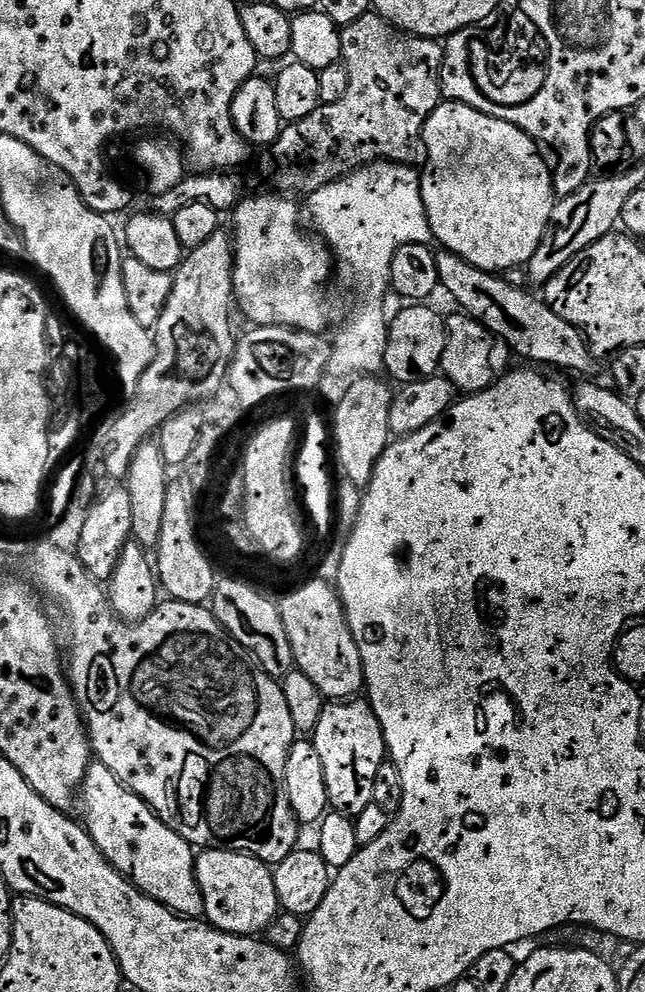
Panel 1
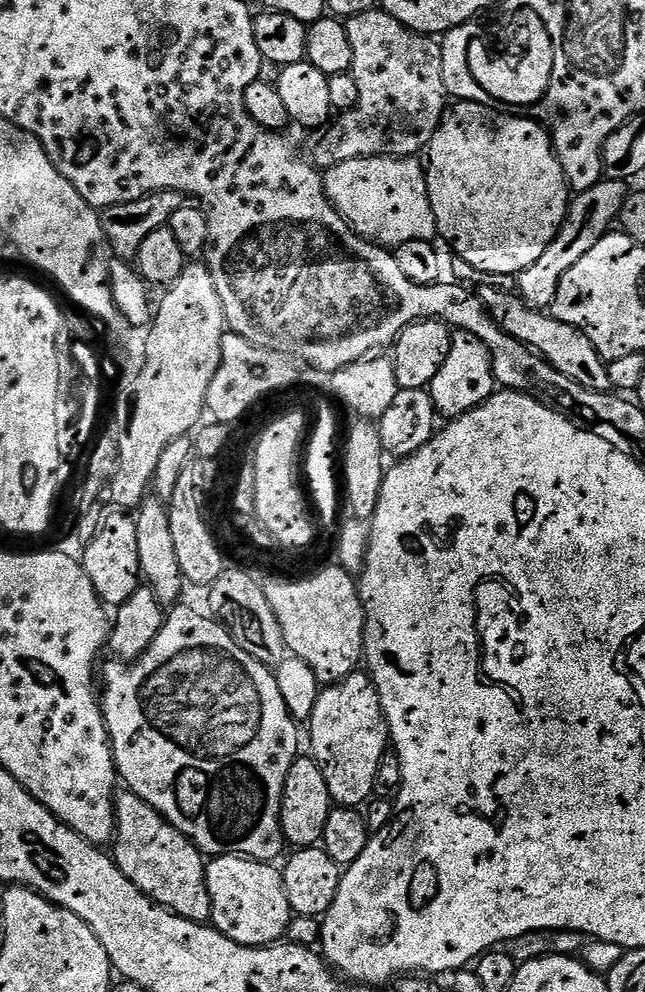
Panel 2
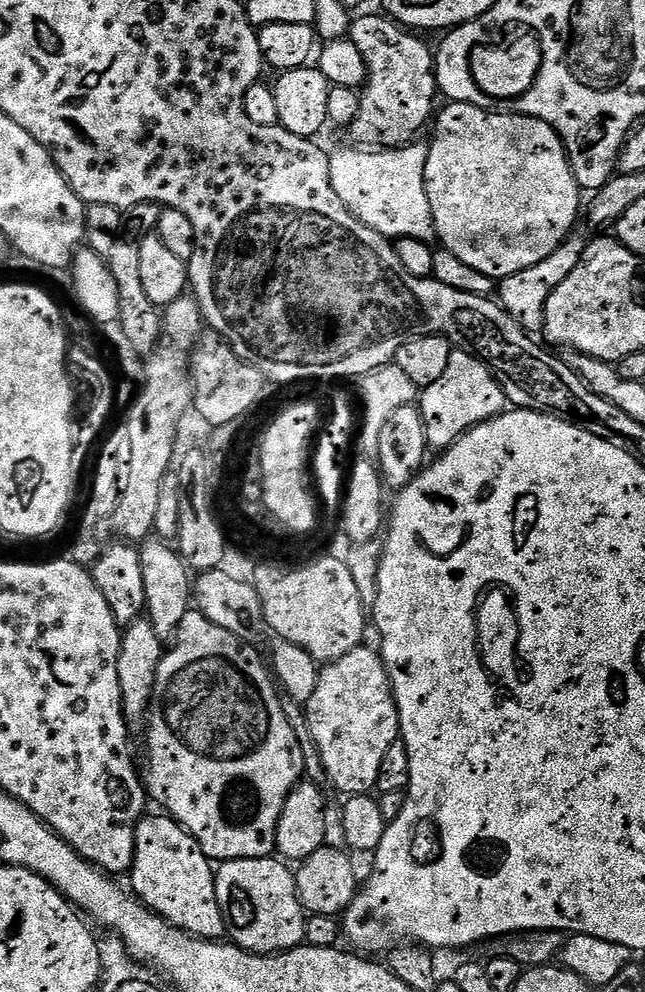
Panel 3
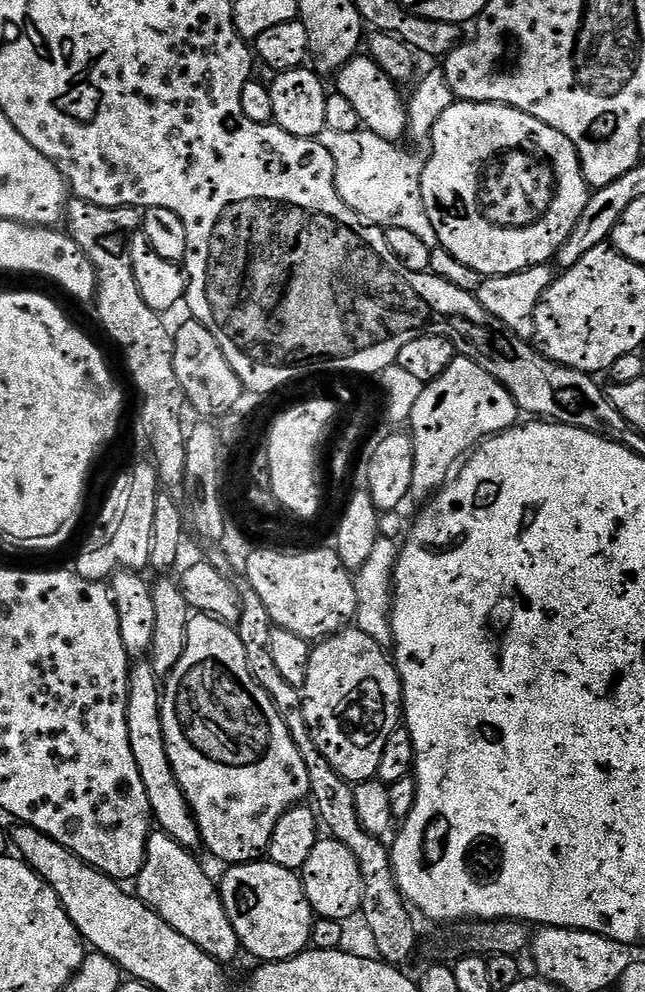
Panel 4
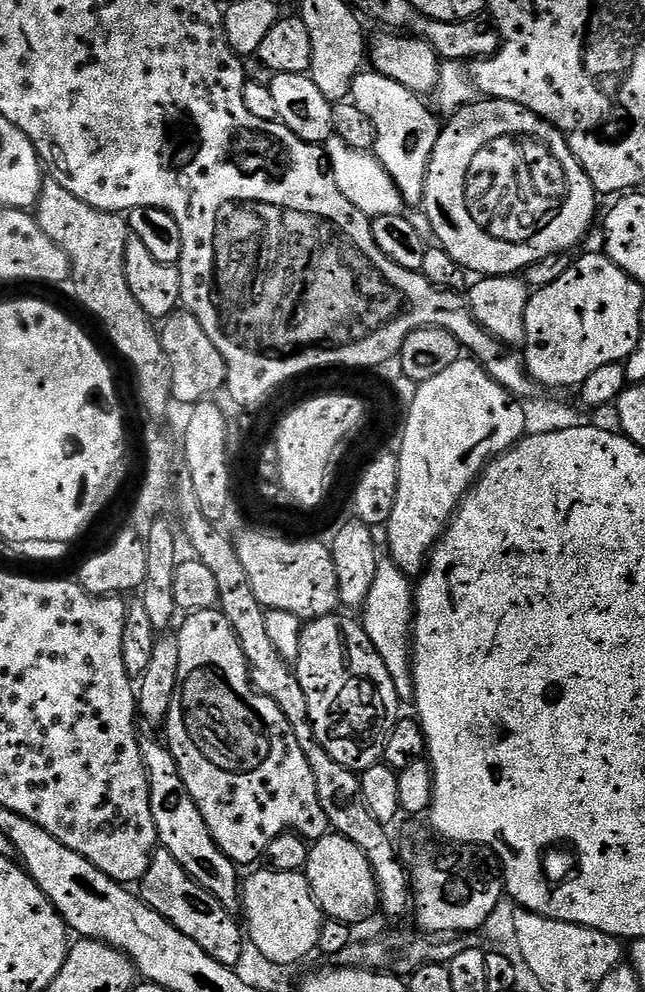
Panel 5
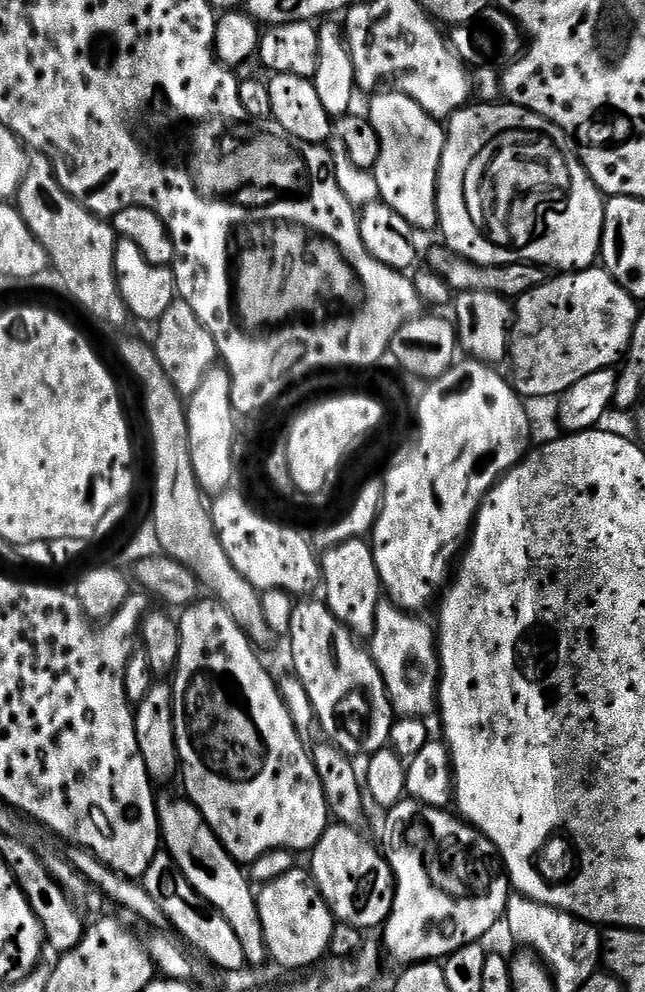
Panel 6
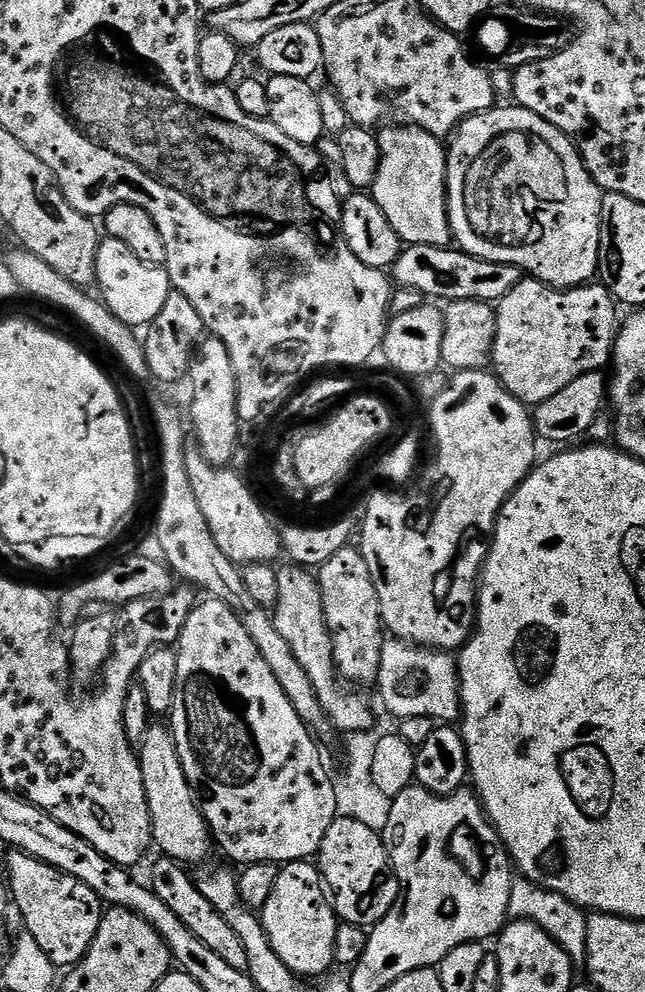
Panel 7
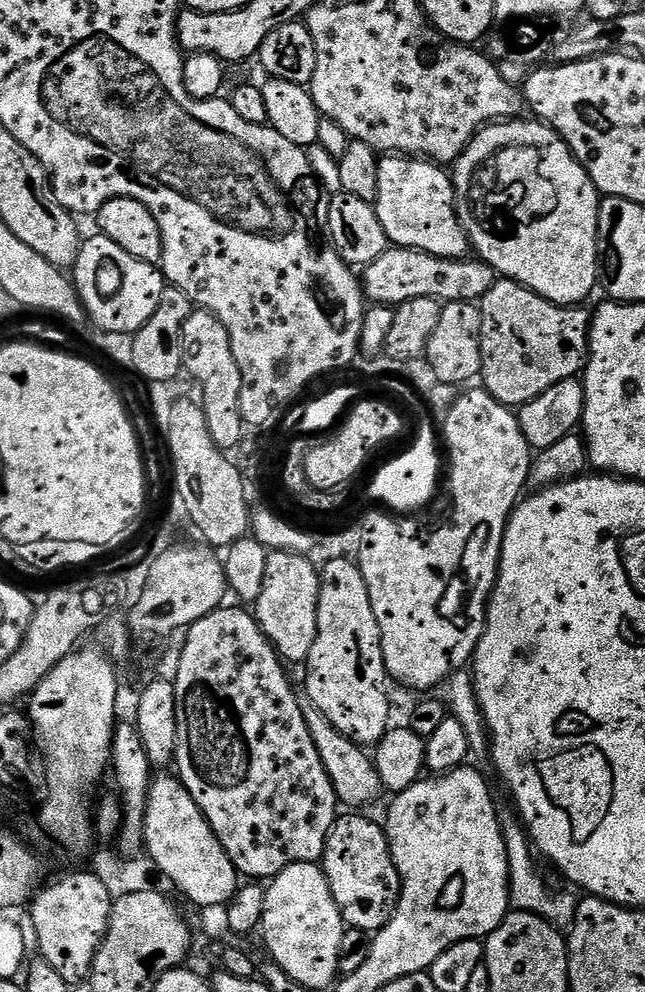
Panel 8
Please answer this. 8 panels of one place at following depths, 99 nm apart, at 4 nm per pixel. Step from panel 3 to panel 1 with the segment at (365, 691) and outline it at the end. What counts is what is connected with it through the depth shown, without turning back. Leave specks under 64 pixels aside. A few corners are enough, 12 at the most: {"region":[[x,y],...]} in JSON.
{"region":[[360,698],[329,703],[310,739],[329,809],[372,804],[384,731]]}

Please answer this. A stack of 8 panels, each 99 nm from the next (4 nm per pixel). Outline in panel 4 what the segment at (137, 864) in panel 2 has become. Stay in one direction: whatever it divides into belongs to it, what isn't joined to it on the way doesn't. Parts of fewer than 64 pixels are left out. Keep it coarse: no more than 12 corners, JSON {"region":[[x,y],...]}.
{"region":[[165,832],[135,895],[225,966],[241,955],[217,881]]}

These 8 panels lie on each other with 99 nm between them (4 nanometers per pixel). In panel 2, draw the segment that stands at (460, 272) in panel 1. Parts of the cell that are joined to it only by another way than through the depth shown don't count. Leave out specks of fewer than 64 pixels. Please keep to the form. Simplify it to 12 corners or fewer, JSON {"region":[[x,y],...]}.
{"region":[[496,288],[478,295],[506,334],[566,378],[609,391],[608,364],[574,326]]}

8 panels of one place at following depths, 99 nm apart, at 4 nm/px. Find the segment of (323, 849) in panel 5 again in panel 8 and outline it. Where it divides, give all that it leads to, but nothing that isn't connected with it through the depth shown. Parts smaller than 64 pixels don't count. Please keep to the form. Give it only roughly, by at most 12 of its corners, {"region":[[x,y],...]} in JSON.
{"region":[[341,815],[322,867],[345,925],[375,934],[400,899],[388,833]]}

